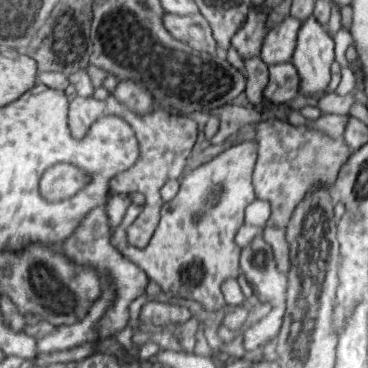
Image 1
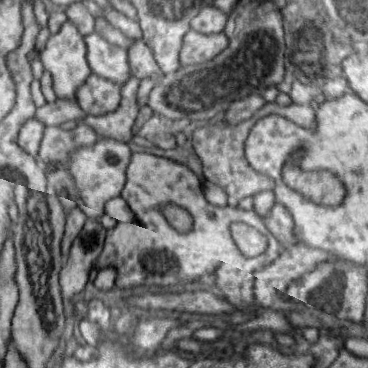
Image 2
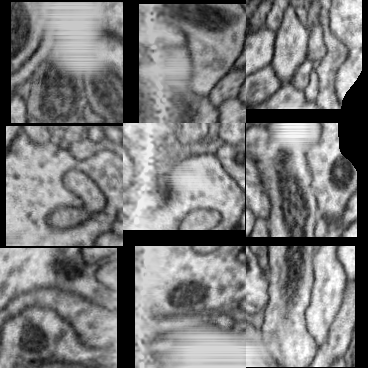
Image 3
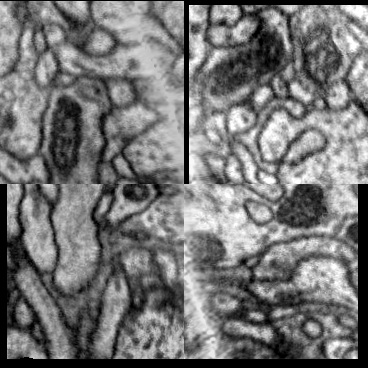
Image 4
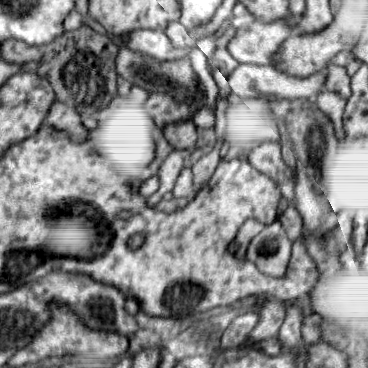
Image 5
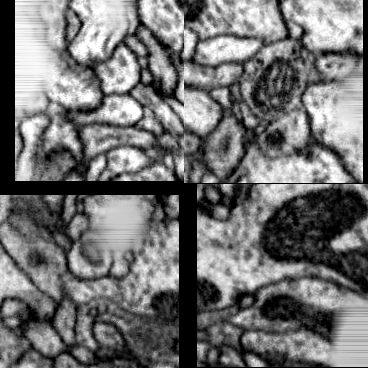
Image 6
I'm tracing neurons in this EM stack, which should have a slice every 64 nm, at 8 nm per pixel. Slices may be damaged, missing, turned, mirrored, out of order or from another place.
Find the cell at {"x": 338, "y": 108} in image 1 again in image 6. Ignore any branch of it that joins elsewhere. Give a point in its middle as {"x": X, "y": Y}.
{"x": 122, "y": 111}

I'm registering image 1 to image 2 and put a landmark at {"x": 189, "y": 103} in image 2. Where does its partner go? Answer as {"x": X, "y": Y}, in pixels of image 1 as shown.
{"x": 198, "y": 91}

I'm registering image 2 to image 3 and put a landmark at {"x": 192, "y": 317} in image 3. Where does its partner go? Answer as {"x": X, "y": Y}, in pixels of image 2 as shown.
{"x": 154, "y": 293}

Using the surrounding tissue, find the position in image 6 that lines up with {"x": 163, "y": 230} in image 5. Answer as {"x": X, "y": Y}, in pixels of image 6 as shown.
{"x": 215, "y": 232}

